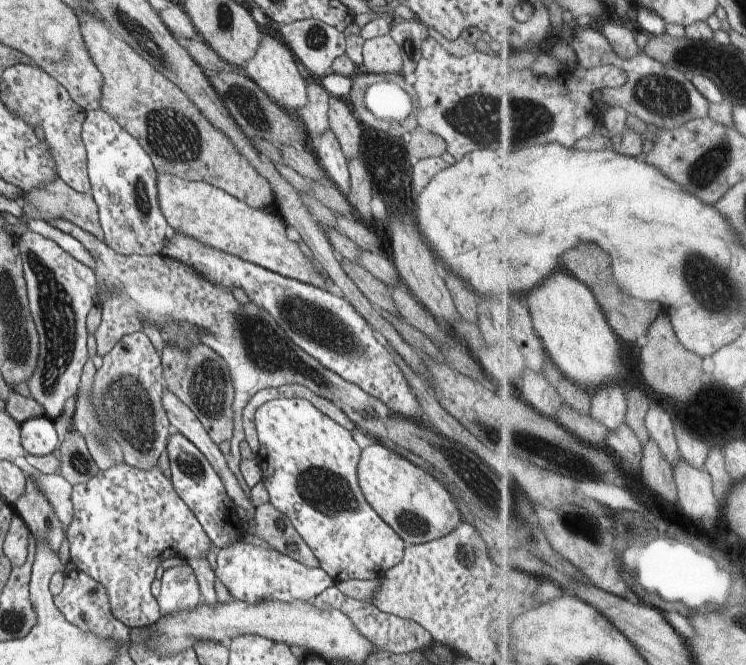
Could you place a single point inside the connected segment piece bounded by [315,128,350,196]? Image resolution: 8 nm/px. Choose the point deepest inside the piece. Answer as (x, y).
(328, 150)

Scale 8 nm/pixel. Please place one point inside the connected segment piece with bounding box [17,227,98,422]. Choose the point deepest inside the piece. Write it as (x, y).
(61, 290)

